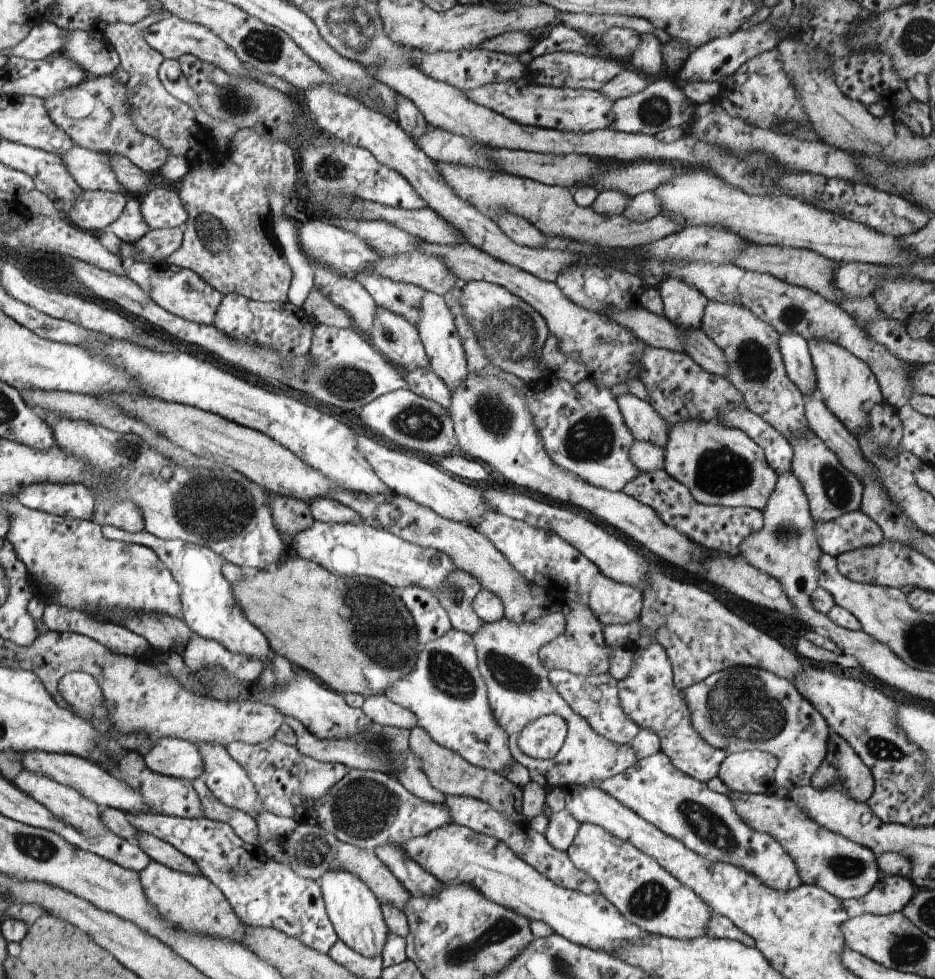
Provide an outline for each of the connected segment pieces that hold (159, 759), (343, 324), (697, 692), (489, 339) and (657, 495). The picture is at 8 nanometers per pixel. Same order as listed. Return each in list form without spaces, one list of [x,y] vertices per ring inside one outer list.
[[[155,739],[155,744],[143,758],[149,771],[169,778],[192,782],[204,773],[204,760],[199,750],[192,743],[180,739]]]
[[[315,288],[309,290],[305,304],[303,304],[302,313],[307,319],[314,324],[322,323],[323,325],[337,328],[351,328],[351,316],[345,313],[345,310],[334,306],[329,300],[326,300]]]
[[[729,666],[709,674],[707,678],[689,686],[683,692],[685,704],[689,708],[691,726],[709,746],[722,749],[726,756],[749,750],[770,753],[777,760],[777,767],[773,774],[774,785],[785,788],[788,792],[794,787],[810,784],[811,774],[817,770],[817,766],[825,758],[828,726],[821,714],[797,692],[792,681],[775,676],[761,668]]]
[[[485,281],[465,283],[461,288],[459,304],[465,320],[472,326],[477,344],[483,348],[492,366],[517,376],[525,386],[544,377],[535,360],[539,358],[548,330],[544,319],[531,306],[516,295],[509,294],[504,287]]]
[[[664,469],[637,474],[622,487],[622,492],[649,506],[663,524],[683,534],[684,538],[702,549],[735,555],[741,540],[763,526],[763,514],[759,510],[750,507],[709,506],[695,502],[687,488],[668,476]]]

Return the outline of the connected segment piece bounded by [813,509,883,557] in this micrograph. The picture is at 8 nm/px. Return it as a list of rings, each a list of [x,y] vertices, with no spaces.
[[[859,509],[835,518],[835,524],[831,526],[819,524],[817,520],[813,522],[813,532],[815,538],[817,534],[829,538],[829,544],[819,546],[819,549],[822,553],[835,557],[861,546],[875,546],[883,539],[879,526]]]

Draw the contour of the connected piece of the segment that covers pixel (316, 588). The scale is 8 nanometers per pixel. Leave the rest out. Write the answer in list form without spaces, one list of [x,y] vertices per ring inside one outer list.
[[[289,552],[281,562],[277,562],[277,564],[266,569],[257,570],[255,574],[247,574],[247,576],[239,580],[232,581],[232,588],[237,604],[241,606],[241,610],[248,616],[249,622],[263,632],[265,638],[268,639],[273,654],[283,656],[290,664],[295,664],[295,666],[310,672],[313,676],[317,676],[325,686],[329,686],[329,688],[341,692],[341,694],[357,694],[363,698],[384,695],[385,690],[388,690],[395,682],[405,678],[405,674],[409,674],[413,670],[413,666],[416,665],[417,653],[420,651],[421,646],[417,643],[417,630],[415,630],[412,616],[409,615],[407,608],[404,607],[400,600],[398,591],[383,582],[379,582],[379,580],[363,576],[339,577],[329,574],[327,570],[324,570],[323,567],[318,566],[316,563],[298,558]]]

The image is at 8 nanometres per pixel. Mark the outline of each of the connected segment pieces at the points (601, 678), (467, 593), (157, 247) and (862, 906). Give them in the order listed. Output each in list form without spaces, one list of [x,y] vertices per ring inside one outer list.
[[[551,669],[547,671],[547,679],[553,684],[557,694],[567,702],[567,706],[581,716],[599,736],[615,744],[628,745],[639,732],[639,726],[631,722],[621,710],[617,698],[617,680],[608,673],[578,676],[567,670]]]
[[[453,570],[445,578],[437,592],[437,600],[447,612],[452,629],[472,636],[483,626],[483,620],[480,620],[471,608],[471,602],[479,594],[479,590],[481,588],[477,580],[463,570]]]
[[[177,227],[150,230],[133,244],[133,248],[140,255],[136,260],[154,263],[163,262],[169,254],[179,248],[181,242],[182,233]]]
[[[881,874],[862,898],[840,901],[846,917],[859,914],[887,915],[900,912],[915,894],[915,887],[907,877]]]

